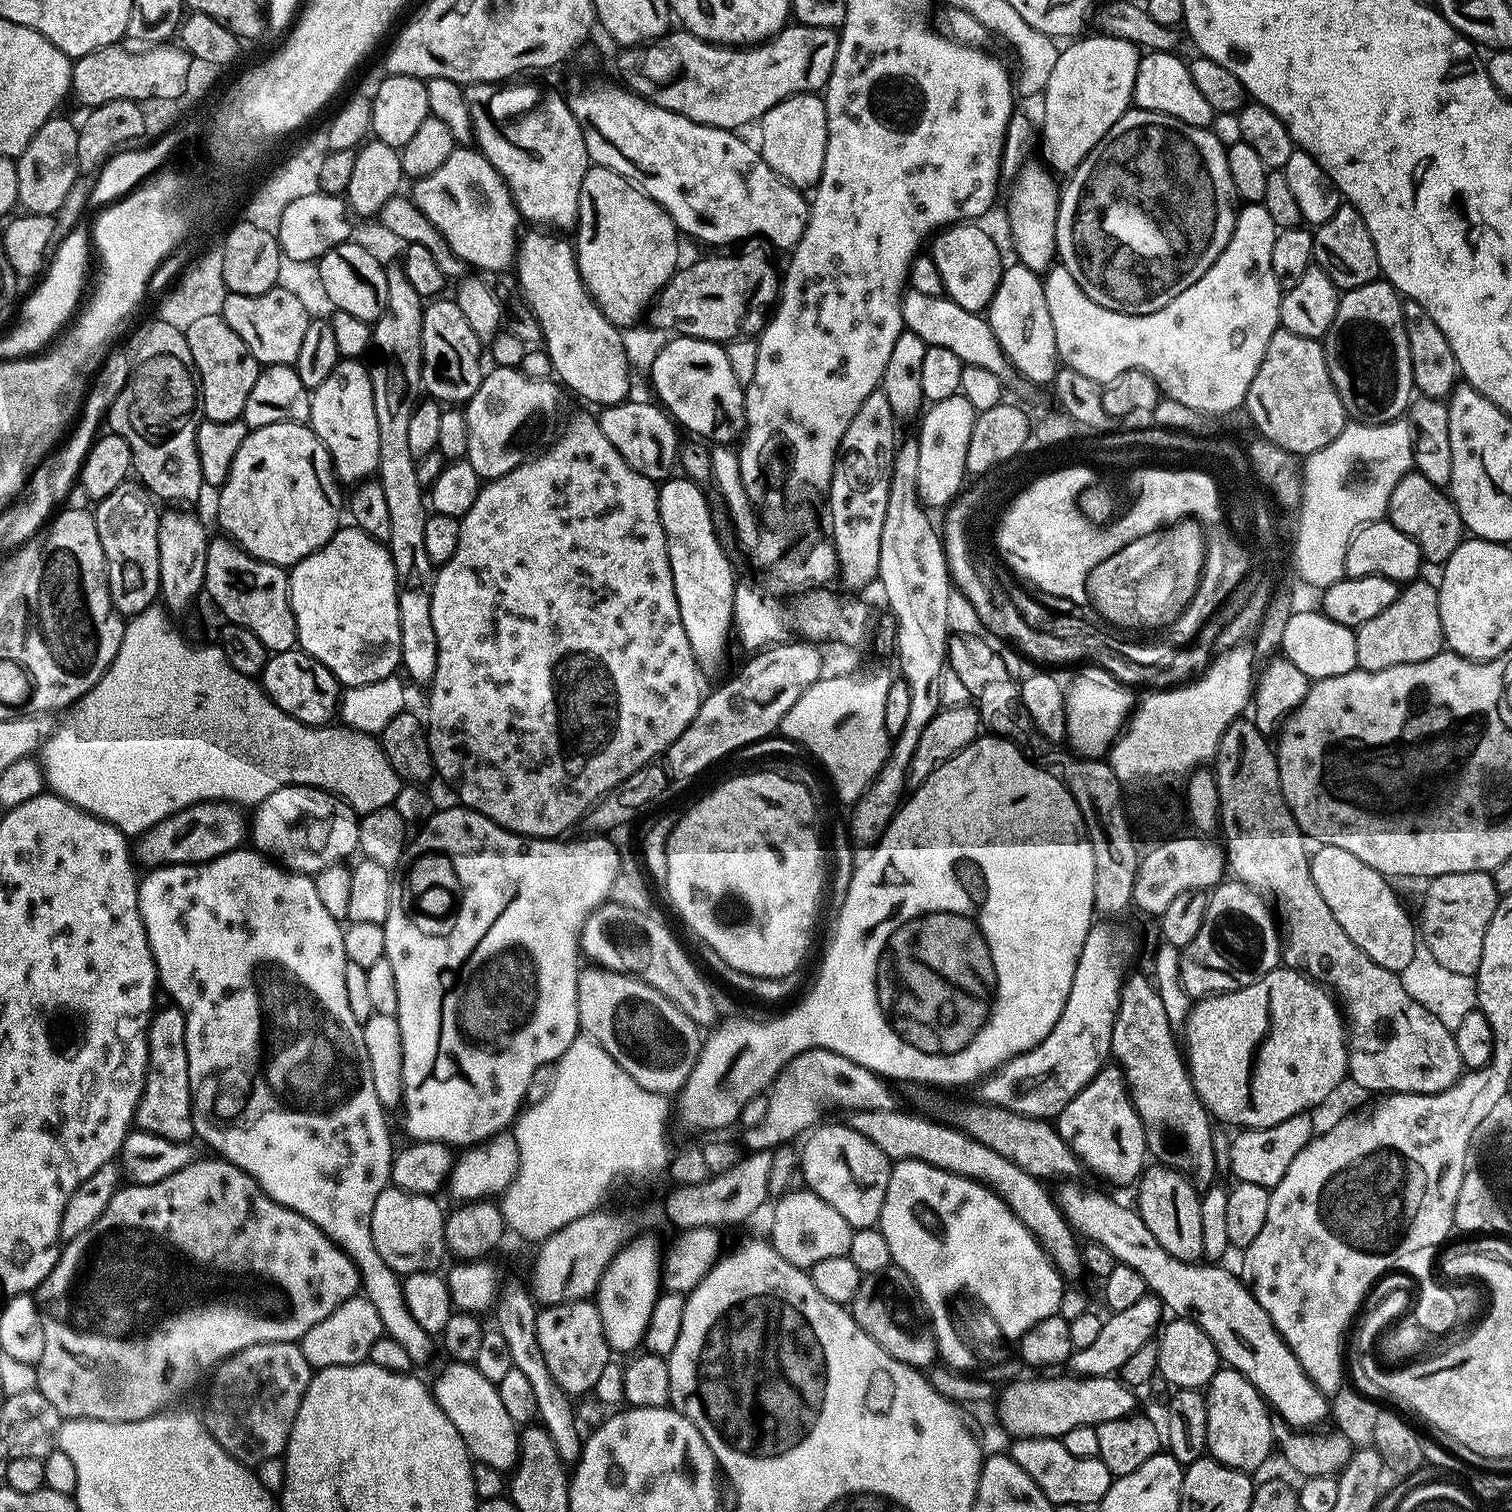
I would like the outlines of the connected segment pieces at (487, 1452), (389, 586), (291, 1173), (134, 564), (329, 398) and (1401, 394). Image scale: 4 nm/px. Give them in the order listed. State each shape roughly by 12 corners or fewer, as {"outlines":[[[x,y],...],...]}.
{"outlines":[[[448,1362],[434,1395],[473,1461],[511,1473],[520,1432],[475,1363]],[[337,528],[291,565],[300,651],[341,685],[401,667],[387,543]],[[255,851],[138,906],[194,1133],[310,1218],[413,1365],[341,921]],[[122,486],[95,505],[108,589],[125,618],[160,595],[160,512]],[[340,359],[311,389],[310,426],[344,486],[375,477],[369,365]],[[1377,278],[1341,295],[1322,343],[1353,421],[1414,396],[1402,297]]]}

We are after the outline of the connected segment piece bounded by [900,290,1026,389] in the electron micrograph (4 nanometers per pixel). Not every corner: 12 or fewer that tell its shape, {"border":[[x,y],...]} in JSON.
{"border":[[908,290],[907,331],[965,365],[1025,387],[981,313]]}

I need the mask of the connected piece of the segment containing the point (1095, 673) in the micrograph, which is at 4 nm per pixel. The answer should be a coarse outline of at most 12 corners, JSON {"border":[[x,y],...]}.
{"border":[[1084,666],[1067,685],[1067,743],[1100,758],[1134,711],[1133,689]]}

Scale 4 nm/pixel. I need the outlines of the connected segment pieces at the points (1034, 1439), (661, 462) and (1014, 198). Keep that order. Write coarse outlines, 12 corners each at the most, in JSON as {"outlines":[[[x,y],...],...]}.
{"outlines":[[[1055,1436],[1011,1441],[1051,1504],[1099,1505],[1112,1471]],[[659,403],[599,409],[602,434],[646,478],[677,471],[682,436]],[[1043,163],[1011,177],[1008,232],[1019,263],[1056,255],[1061,189]]]}

